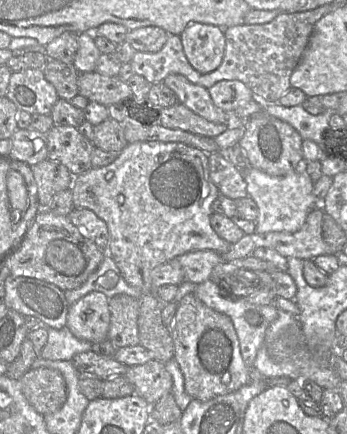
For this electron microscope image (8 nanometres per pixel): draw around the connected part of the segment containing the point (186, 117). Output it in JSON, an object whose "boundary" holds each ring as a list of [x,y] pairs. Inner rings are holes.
{"boundary":[[[181,103],[162,109],[161,125],[211,138],[215,138],[228,129],[226,124],[207,121]]]}

